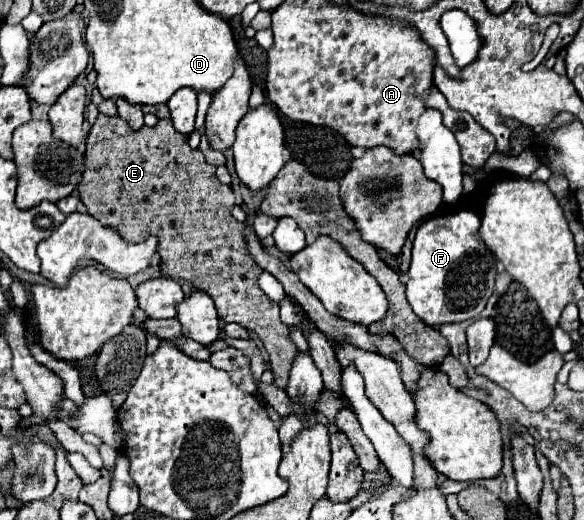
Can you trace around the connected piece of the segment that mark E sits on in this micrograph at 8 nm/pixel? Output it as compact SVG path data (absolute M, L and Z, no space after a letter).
M99 114L87 136L85 170L77 192L87 212L103 226L115 228L127 242L139 242L151 234L159 236L157 252L161 256L163 274L169 278L189 280L195 288L205 290L213 298L217 314L223 322L237 322L249 332L255 332L269 352L275 384L279 388L287 386L287 372L297 346L289 340L289 328L279 320L279 306L273 304L257 284L263 270L247 250L243 222L235 220L231 214L235 206L233 188L217 180L215 166L205 160L199 148L189 146L187 136L177 132L169 118L159 120L153 128L143 126L133 130L119 116Z

